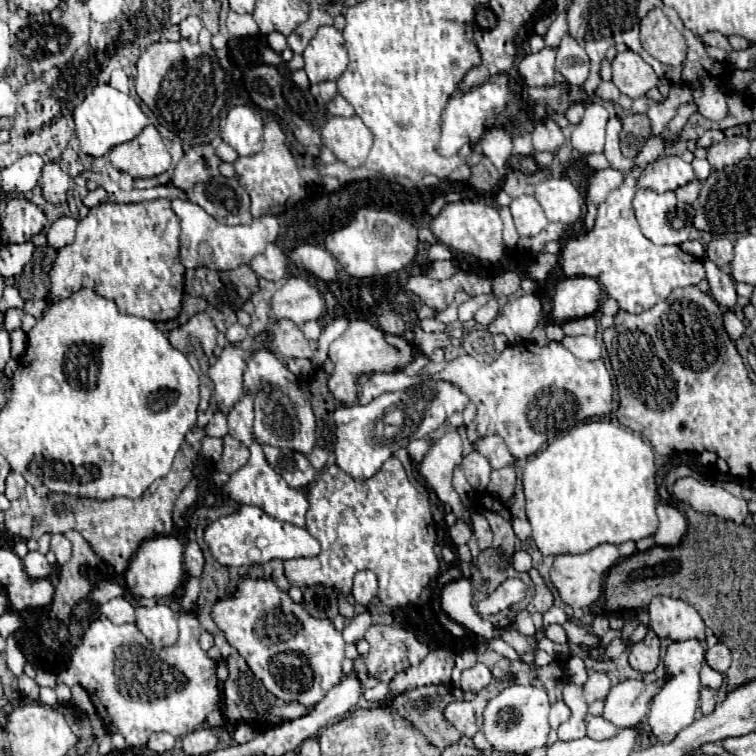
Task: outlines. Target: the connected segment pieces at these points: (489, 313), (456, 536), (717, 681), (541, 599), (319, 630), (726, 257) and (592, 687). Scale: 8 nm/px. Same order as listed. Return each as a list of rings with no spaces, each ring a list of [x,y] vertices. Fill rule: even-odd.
[[[491,298],[485,306],[481,306],[477,312],[475,312],[475,322],[481,324],[481,326],[487,326],[495,316],[497,316],[497,310],[499,310],[499,304],[495,298]]]
[[[457,520],[451,528],[449,528],[449,534],[451,534],[451,540],[455,546],[461,546],[461,544],[467,544],[467,540],[471,538],[473,530],[469,526],[469,522],[465,520]]]
[[[705,664],[701,668],[701,684],[709,686],[709,688],[719,688],[723,684],[723,674],[715,672],[715,668],[711,668],[709,664]]]
[[[529,570],[529,576],[531,576],[531,582],[535,586],[535,596],[527,604],[527,612],[531,612],[531,614],[535,614],[535,612],[545,614],[553,606],[553,594],[547,590],[547,586],[543,584],[543,580],[541,580],[537,570]]]
[[[249,576],[239,578],[235,592],[227,592],[221,600],[213,604],[211,618],[217,624],[217,628],[225,634],[227,642],[245,658],[251,672],[263,682],[263,686],[285,702],[301,702],[305,706],[315,706],[335,684],[339,684],[343,676],[341,662],[345,658],[345,640],[341,632],[333,626],[331,620],[313,618],[303,608],[303,604],[293,602],[291,596],[283,592],[273,580]]]
[[[713,238],[707,244],[707,258],[715,262],[719,268],[727,268],[727,264],[733,260],[733,242],[727,238]]]
[[[591,672],[587,682],[585,682],[585,686],[583,686],[587,704],[591,704],[595,700],[605,700],[609,688],[611,688],[611,682],[609,682],[605,672]]]

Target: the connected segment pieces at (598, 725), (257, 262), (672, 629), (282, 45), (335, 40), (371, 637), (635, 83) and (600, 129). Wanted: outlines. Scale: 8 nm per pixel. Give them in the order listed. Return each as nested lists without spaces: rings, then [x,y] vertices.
[[[587,716],[587,736],[593,740],[609,740],[611,736],[617,736],[619,728],[615,728],[611,722],[603,720],[601,716]]]
[[[267,244],[265,252],[255,256],[249,266],[253,268],[253,272],[259,278],[277,282],[277,280],[285,278],[285,274],[287,274],[287,256],[283,254],[283,250],[279,246]]]
[[[655,596],[647,610],[651,618],[651,630],[659,638],[669,640],[699,638],[701,642],[705,640],[705,624],[699,612],[685,600],[671,596]]]
[[[271,32],[271,34],[267,36],[267,40],[269,40],[269,46],[271,46],[275,52],[279,52],[279,54],[287,48],[287,38],[285,38],[283,34],[279,34],[279,32]]]
[[[321,26],[307,44],[303,60],[311,84],[337,80],[349,64],[343,34],[335,26]]]
[[[371,626],[365,634],[371,644],[367,656],[369,676],[389,682],[407,666],[411,666],[411,654],[415,652],[415,664],[427,656],[427,648],[407,630],[399,626]]]
[[[631,50],[617,54],[613,60],[613,84],[619,88],[621,94],[629,98],[645,96],[647,90],[657,86],[657,76],[653,68],[643,62],[643,58]]]
[[[587,104],[583,120],[575,124],[571,132],[573,148],[583,154],[603,152],[607,120],[609,120],[609,112],[601,104]]]

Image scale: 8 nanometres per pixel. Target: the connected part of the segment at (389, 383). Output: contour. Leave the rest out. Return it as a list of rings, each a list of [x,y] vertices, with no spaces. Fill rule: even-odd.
[[[389,372],[389,374],[373,374],[361,390],[359,402],[361,404],[369,404],[371,400],[375,400],[377,396],[385,394],[385,392],[395,392],[395,390],[405,390],[411,384],[419,384],[421,380],[425,380],[427,376],[407,376],[405,372]]]

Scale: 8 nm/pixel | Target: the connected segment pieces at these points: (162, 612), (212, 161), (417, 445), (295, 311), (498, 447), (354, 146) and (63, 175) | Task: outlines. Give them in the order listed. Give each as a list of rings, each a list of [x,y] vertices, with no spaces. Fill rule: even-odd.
[[[165,604],[155,606],[137,606],[137,628],[145,634],[149,642],[153,642],[157,648],[171,646],[177,640],[177,614]]]
[[[209,144],[203,146],[193,146],[185,156],[179,160],[171,184],[181,188],[181,190],[191,190],[199,182],[207,182],[209,178],[217,176],[219,170],[219,158],[215,156],[213,148]]]
[[[421,438],[421,440],[413,440],[413,442],[409,442],[407,452],[409,452],[409,456],[411,456],[415,462],[421,462],[421,458],[423,458],[425,452],[427,452],[427,448],[429,448],[429,440]]]
[[[291,276],[273,296],[271,318],[289,318],[301,326],[307,320],[317,320],[323,308],[319,290],[303,276]]]
[[[491,434],[491,436],[483,436],[477,442],[473,442],[473,448],[487,456],[491,468],[503,468],[507,464],[513,464],[515,458],[511,456],[511,452],[507,450],[507,458],[505,458],[505,440],[499,434]]]
[[[331,116],[321,128],[321,136],[325,146],[349,168],[359,168],[373,144],[371,130],[363,124],[359,116]]]
[[[47,162],[43,166],[43,174],[39,180],[39,186],[43,190],[43,198],[51,204],[61,204],[67,198],[71,178],[69,172],[61,168],[59,162]]]

